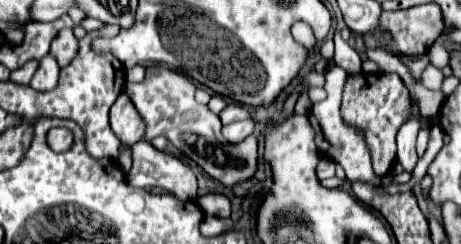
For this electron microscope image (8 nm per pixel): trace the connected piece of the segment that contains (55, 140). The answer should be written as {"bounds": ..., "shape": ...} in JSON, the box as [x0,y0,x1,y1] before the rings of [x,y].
{"bounds":[48,127,72,151],"shape":[[[58,127],[58,129],[52,129],[48,133],[48,145],[54,149],[54,151],[68,151],[72,147],[72,131],[64,129],[64,127]]]}

